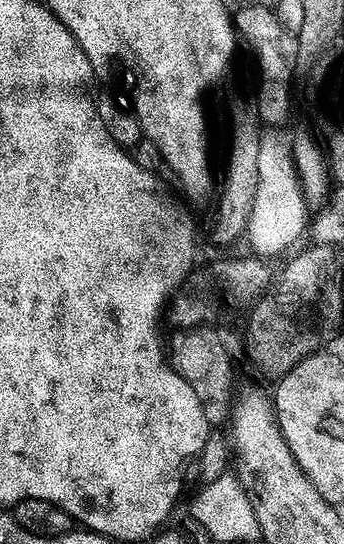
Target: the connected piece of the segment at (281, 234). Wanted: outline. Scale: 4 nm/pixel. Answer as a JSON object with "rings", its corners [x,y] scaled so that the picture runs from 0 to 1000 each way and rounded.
{"rings":[[[779,233],[756,244],[756,274],[747,279],[747,346],[718,406],[712,441],[721,443],[744,472],[785,474],[823,465],[863,443],[884,419],[890,425],[892,377],[869,329],[858,322],[849,294],[849,257],[855,248],[831,233]]]}

